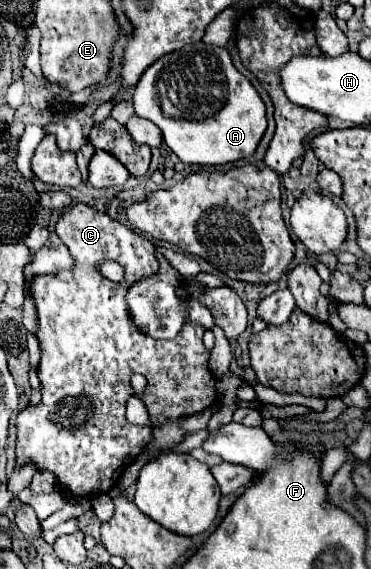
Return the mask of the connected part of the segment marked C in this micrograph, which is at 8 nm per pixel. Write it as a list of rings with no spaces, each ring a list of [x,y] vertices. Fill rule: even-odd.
[[[76,204],[64,212],[56,224],[56,234],[68,246],[74,266],[60,274],[44,274],[28,280],[28,294],[38,312],[38,340],[42,348],[42,358],[38,364],[40,378],[40,404],[28,404],[16,416],[16,468],[34,464],[36,470],[48,470],[56,474],[60,488],[70,492],[74,500],[94,498],[96,494],[106,494],[114,488],[128,464],[148,446],[152,440],[152,430],[162,426],[162,422],[176,422],[180,418],[192,416],[218,401],[215,377],[208,370],[208,350],[202,344],[204,328],[198,324],[188,324],[172,340],[154,340],[142,334],[130,320],[126,306],[126,290],[132,282],[150,276],[158,270],[158,260],[154,256],[154,244],[136,234],[132,228],[112,220],[108,214],[94,210],[88,204]],[[104,260],[118,262],[124,268],[124,280],[112,282],[104,278],[98,266]],[[142,374],[146,378],[146,388],[140,394],[144,400],[150,424],[134,426],[126,420],[126,400],[134,396],[130,386],[130,376]]]

